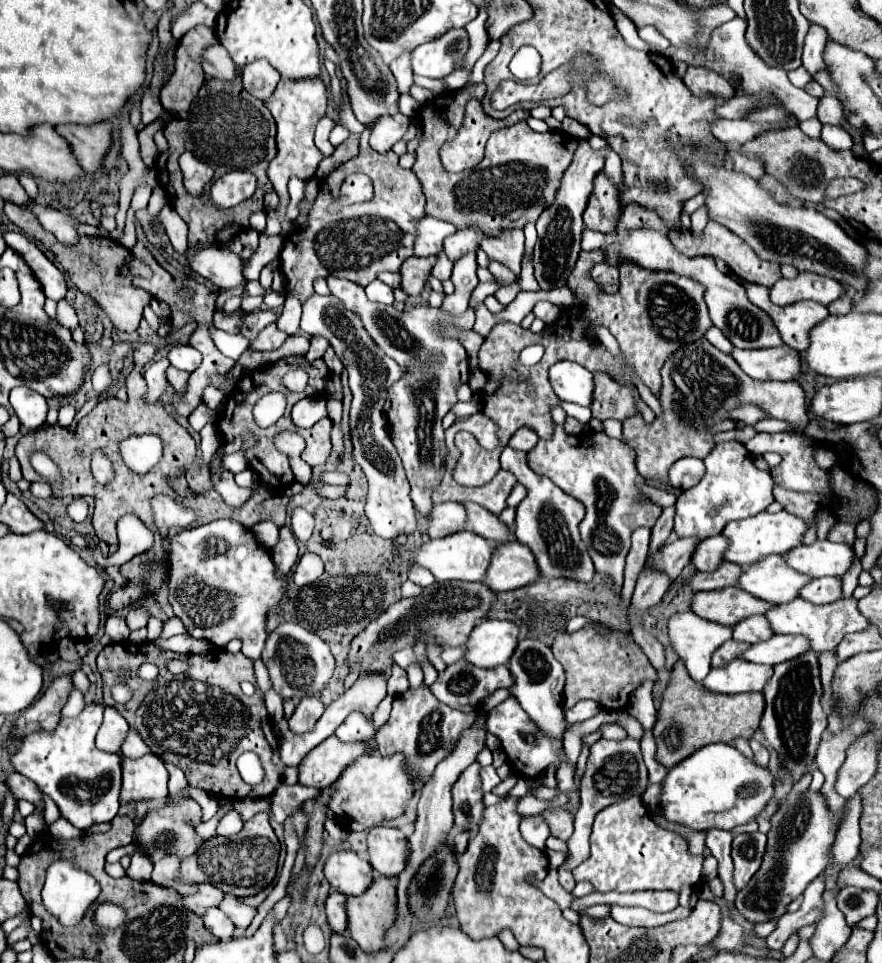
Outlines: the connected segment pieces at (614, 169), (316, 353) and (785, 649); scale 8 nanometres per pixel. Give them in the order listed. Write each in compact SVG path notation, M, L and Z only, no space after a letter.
M610 150L610 152L606 154L604 172L606 172L610 178L614 178L614 182L618 184L618 190L620 190L620 186L622 186L622 166L620 166L620 156L618 156L614 150Z
M312 336L312 340L310 340L310 350L306 352L306 362L314 362L314 360L318 360L318 358L322 358L324 354L326 354L326 350L328 350L328 342L322 338L322 336Z
M774 634L770 640L752 644L746 652L740 654L742 660L756 662L756 664L780 664L792 660L808 650L808 640L804 636L782 636Z

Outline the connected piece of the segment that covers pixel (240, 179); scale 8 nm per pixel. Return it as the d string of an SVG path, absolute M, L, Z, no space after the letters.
M238 170L238 172L228 172L218 180L214 180L214 184L210 186L208 198L218 208L232 208L242 200L250 198L254 190L256 190L254 176L250 172Z

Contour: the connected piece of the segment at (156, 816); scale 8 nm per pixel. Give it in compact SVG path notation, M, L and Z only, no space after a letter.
M184 798L174 804L168 802L160 810L150 810L140 820L140 824L136 826L136 832L134 832L134 842L138 844L138 850L144 852L152 860L152 864L156 864L166 854L174 854L180 860L184 860L198 850L200 838L196 834L196 824L200 824L200 822L202 822L202 808L194 800Z

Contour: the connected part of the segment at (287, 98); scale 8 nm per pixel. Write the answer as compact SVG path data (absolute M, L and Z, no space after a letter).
M280 80L276 86L276 92L272 94L270 100L266 100L266 108L272 112L278 134L276 134L276 146L278 154L268 166L268 178L274 186L274 190L280 196L280 204L276 208L278 220L282 224L282 234L288 234L292 228L290 222L286 222L286 208L290 202L288 196L288 180L292 174L298 174L300 178L314 176L318 164L324 160L322 152L314 144L314 128L320 118L326 116L326 106L328 106L328 92L322 84L322 80Z

